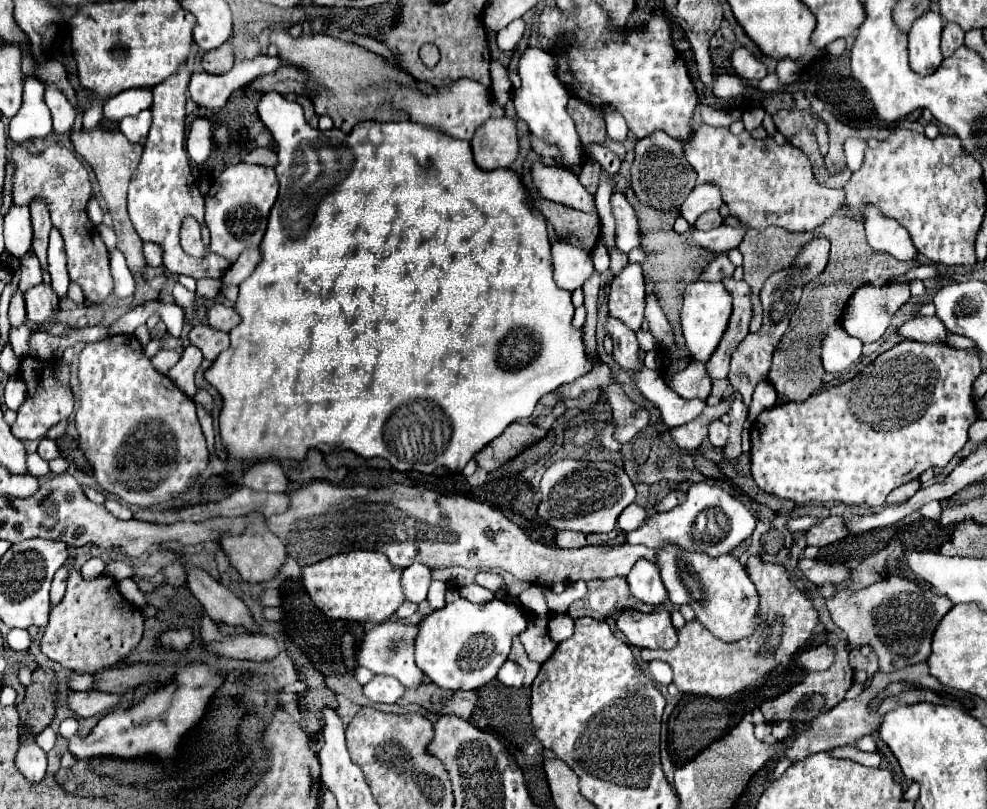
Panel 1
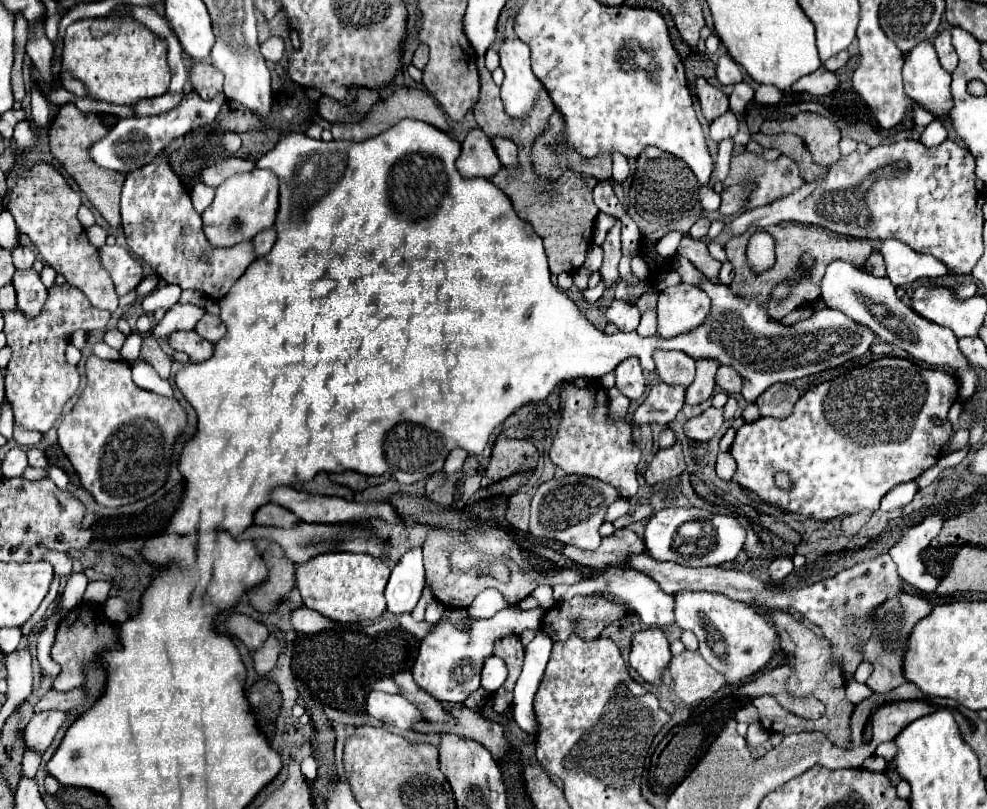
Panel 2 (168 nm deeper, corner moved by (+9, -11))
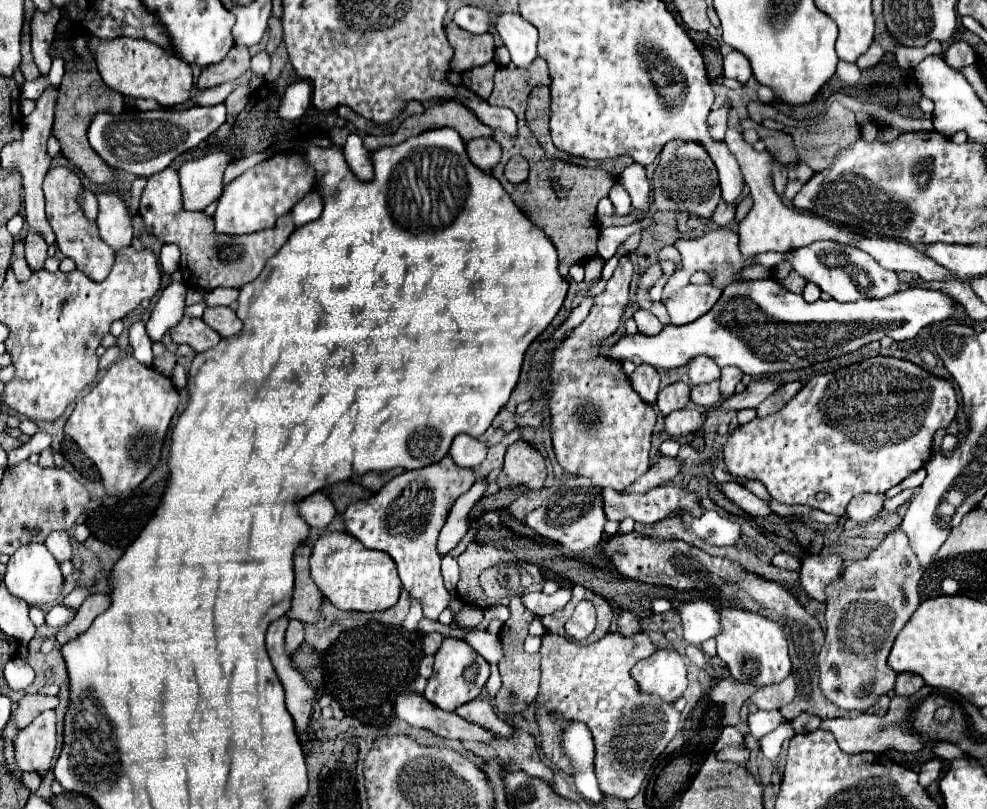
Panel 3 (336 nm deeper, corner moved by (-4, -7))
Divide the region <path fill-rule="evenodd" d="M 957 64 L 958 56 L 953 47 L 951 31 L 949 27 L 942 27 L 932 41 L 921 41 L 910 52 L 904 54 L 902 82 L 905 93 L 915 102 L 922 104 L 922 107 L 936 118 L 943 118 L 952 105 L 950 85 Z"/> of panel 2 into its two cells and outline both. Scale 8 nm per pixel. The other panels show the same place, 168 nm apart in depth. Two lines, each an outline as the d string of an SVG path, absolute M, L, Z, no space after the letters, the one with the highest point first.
M942 27L938 30L936 36L932 38L932 43L943 70L953 73L958 64L958 56L953 47L949 27Z
M921 41L910 52L904 54L902 82L907 96L922 104L922 107L936 118L943 118L945 113L950 110L950 105L952 105L950 92L952 73L943 70L932 41Z

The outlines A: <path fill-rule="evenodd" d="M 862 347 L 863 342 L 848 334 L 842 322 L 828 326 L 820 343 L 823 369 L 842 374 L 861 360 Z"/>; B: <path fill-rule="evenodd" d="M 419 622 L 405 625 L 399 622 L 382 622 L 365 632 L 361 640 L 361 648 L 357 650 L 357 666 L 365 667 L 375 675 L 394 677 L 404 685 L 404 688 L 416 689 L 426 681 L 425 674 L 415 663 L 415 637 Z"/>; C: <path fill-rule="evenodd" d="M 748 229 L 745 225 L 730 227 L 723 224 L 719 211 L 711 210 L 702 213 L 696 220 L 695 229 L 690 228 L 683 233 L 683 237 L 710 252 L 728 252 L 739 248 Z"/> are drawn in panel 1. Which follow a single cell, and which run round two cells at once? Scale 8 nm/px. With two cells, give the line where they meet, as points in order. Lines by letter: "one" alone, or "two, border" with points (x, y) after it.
A: one
B: one
C: two, border (722, 224), (707, 230), (695, 229)

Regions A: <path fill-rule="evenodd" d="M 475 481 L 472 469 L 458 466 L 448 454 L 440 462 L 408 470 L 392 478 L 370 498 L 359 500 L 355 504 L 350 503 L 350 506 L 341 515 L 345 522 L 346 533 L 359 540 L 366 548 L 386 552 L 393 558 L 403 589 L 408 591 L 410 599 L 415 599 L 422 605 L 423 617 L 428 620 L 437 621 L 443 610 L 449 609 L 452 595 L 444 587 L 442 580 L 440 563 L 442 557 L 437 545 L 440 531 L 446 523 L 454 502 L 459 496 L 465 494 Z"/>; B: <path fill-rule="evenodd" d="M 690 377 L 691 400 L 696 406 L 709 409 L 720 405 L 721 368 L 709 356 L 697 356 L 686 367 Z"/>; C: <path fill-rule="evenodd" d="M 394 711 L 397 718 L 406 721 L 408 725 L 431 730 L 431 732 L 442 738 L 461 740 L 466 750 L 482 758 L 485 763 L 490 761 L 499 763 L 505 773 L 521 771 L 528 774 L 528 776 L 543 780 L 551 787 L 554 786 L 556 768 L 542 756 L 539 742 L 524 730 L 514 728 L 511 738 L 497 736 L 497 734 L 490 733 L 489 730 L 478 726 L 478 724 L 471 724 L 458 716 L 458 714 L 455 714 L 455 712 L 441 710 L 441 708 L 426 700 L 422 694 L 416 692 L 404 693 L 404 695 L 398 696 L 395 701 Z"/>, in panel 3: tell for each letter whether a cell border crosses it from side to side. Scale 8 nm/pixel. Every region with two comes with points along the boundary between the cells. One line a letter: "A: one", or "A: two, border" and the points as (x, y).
A: one
B: two, border (719, 381), (715, 380), (692, 386)
C: two, border (497, 736), (489, 744), (472, 740), (462, 741)

